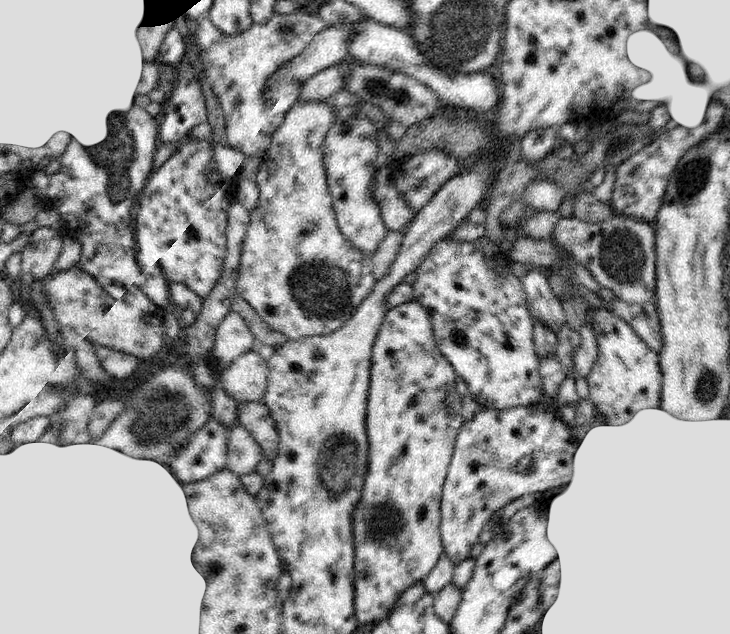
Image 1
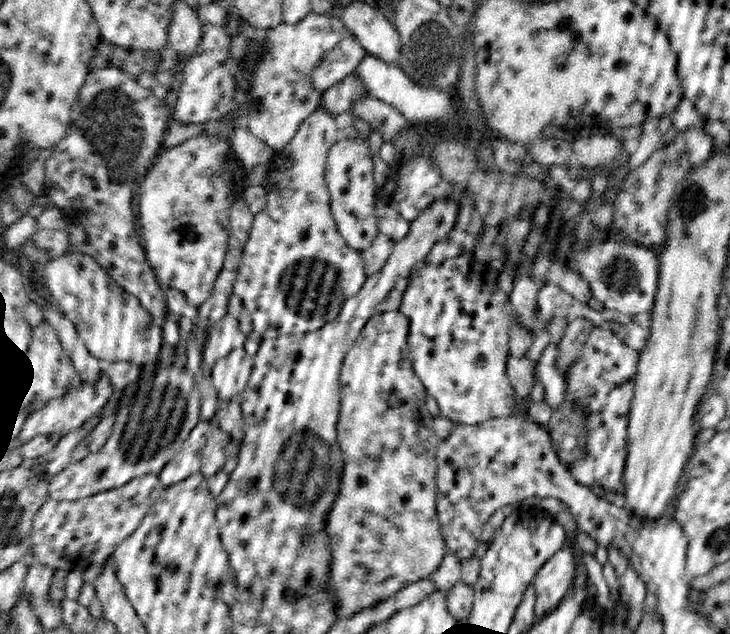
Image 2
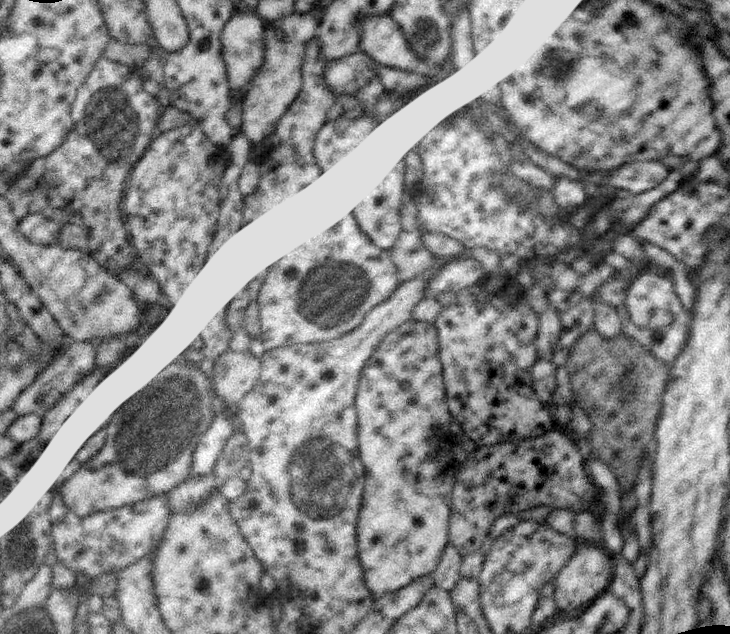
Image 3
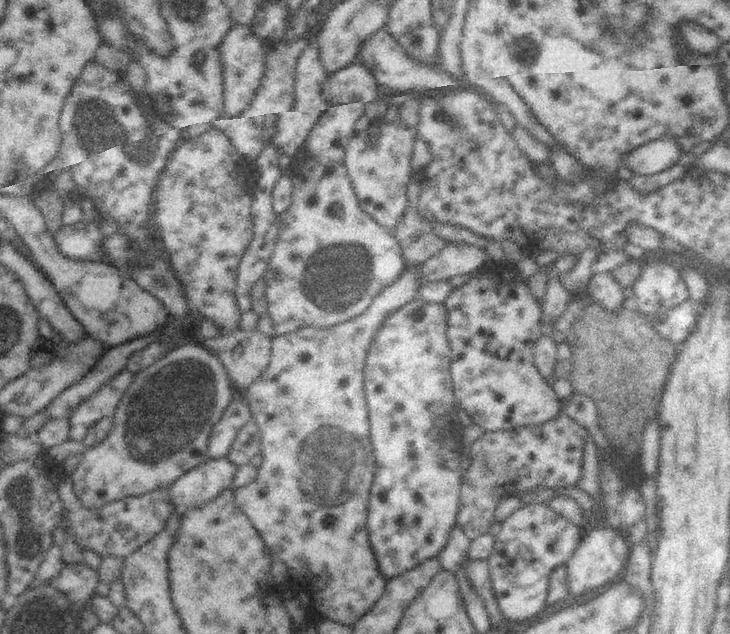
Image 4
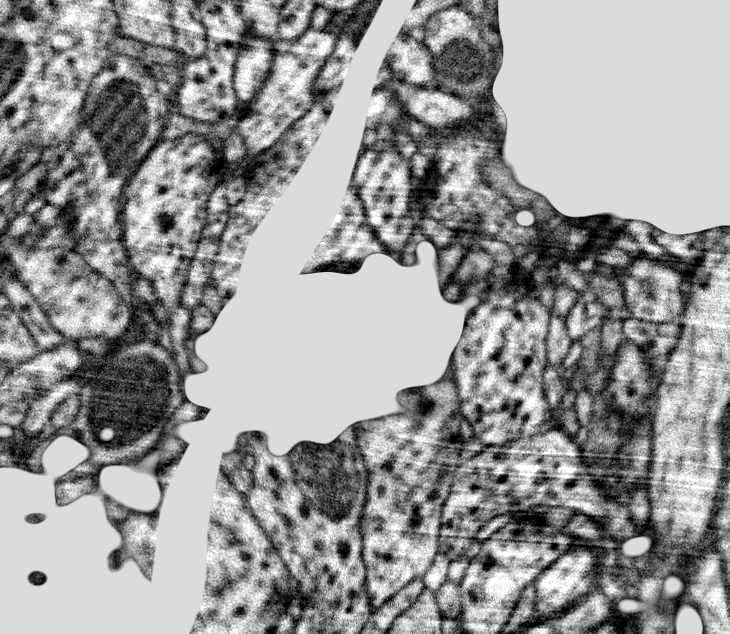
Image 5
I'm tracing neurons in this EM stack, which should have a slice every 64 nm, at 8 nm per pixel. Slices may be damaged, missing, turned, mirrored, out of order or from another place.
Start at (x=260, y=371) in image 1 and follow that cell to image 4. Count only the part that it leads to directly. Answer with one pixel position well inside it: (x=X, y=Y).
(x=245, y=356)

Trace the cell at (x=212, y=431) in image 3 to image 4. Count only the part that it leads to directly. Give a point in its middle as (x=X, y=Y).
(x=238, y=415)

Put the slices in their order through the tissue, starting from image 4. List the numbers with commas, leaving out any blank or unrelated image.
4, 3, 5, 2, 1

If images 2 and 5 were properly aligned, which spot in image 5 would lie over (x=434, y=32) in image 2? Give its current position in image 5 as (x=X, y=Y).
(x=463, y=51)

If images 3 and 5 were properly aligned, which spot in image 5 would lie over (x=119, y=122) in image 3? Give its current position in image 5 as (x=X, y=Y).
(x=127, y=121)

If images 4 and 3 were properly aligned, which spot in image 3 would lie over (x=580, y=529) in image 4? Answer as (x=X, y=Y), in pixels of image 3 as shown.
(x=571, y=541)

